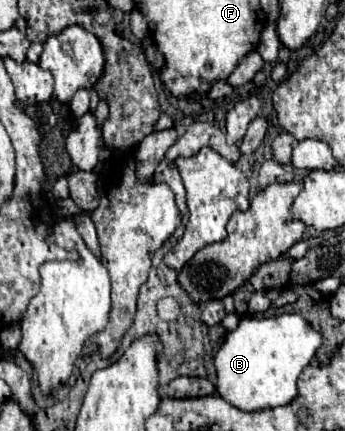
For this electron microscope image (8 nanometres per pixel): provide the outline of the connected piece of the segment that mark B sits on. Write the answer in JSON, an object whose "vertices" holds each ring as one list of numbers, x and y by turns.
{"vertices":[[284,313,270,319,242,319,240,325,228,333,224,345,214,357,218,381,216,391,218,395,228,401,230,405,242,409,242,411,262,411,272,409,278,405,288,405,296,397,296,381,302,369,310,363,318,347,322,345,322,335,310,327,308,321,304,321,298,313]]}

